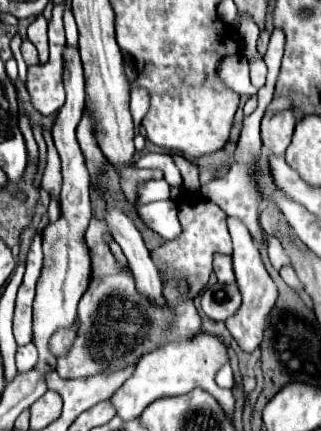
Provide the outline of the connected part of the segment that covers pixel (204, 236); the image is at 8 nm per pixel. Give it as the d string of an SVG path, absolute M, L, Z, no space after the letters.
M187 198L179 200L179 222L183 226L183 232L175 240L163 242L159 248L151 252L151 256L157 262L157 268L163 278L163 294L169 304L175 304L179 294L175 290L173 278L185 278L191 288L191 296L195 298L207 284L211 272L213 272L213 256L215 254L233 254L231 248L231 236L227 230L227 214L213 202L207 200L207 204L187 204Z

